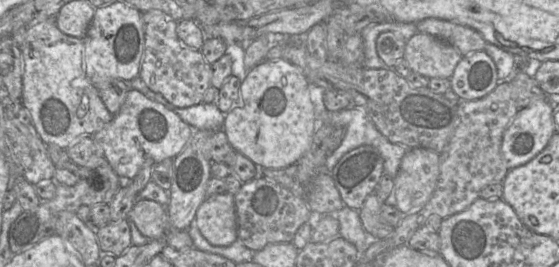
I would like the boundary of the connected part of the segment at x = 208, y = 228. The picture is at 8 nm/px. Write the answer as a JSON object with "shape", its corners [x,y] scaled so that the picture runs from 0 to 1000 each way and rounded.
{"shape":[[[406,719],[381,730],[351,794],[352,850],[381,921],[404,925],[426,895],[419,742]]]}

